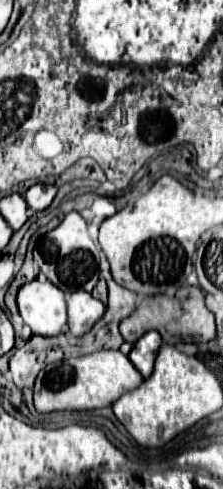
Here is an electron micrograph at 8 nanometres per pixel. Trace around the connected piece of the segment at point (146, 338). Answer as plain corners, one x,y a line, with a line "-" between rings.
155,330
143,334
143,336
133,344
133,350
129,352
129,360
135,364
135,368
141,372
143,378
151,376
151,372
153,372
153,362
155,362
155,356
157,356
159,346
161,346
161,336
159,336
159,332
155,332

